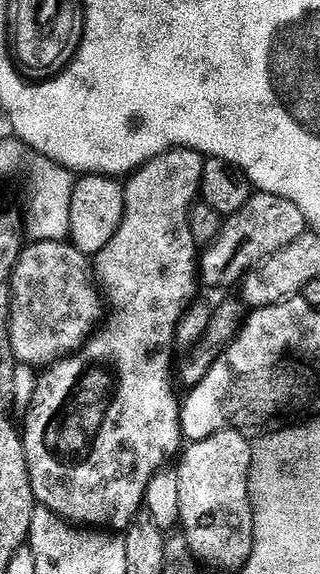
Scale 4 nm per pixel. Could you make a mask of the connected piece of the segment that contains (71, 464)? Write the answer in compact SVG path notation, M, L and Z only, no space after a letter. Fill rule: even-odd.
M173 146L152 156L151 159L141 164L127 177L124 184L124 217L114 234L114 238L110 238L108 245L95 257L94 264L98 269L99 279L101 281L104 279L110 287L117 288L124 295L124 300L128 303L128 313L125 314L124 321L113 332L97 331L89 339L88 343L81 347L79 352L67 356L63 360L58 360L51 365L39 377L36 393L33 394L32 405L26 412L28 425L22 428L22 439L24 441L24 453L28 459L30 482L36 495L36 503L48 508L73 526L87 526L92 530L123 530L129 528L132 524L132 519L134 519L137 512L141 511L144 504L144 491L148 488L150 478L167 461L164 459L167 458L168 452L177 451L176 453L179 453L181 451L181 401L178 399L178 396L176 400L176 392L172 389L169 378L164 376L164 371L168 368L168 360L164 357L164 351L167 350L168 343L177 339L177 325L186 306L184 300L191 296L192 291L196 288L196 284L198 285L198 245L196 239L190 234L188 209L196 203L200 195L204 161L205 157L192 148Z

